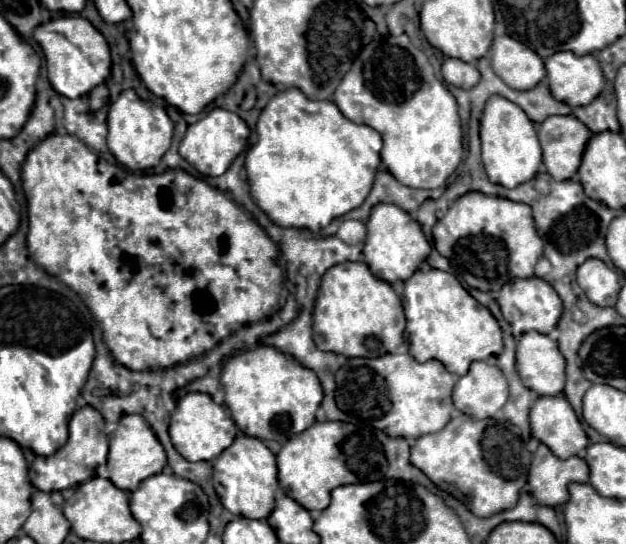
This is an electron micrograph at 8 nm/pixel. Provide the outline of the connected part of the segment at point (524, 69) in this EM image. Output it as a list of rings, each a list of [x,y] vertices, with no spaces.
[[[497,36],[493,40],[491,66],[509,88],[517,90],[535,88],[545,78],[543,60],[531,48],[509,36]]]

